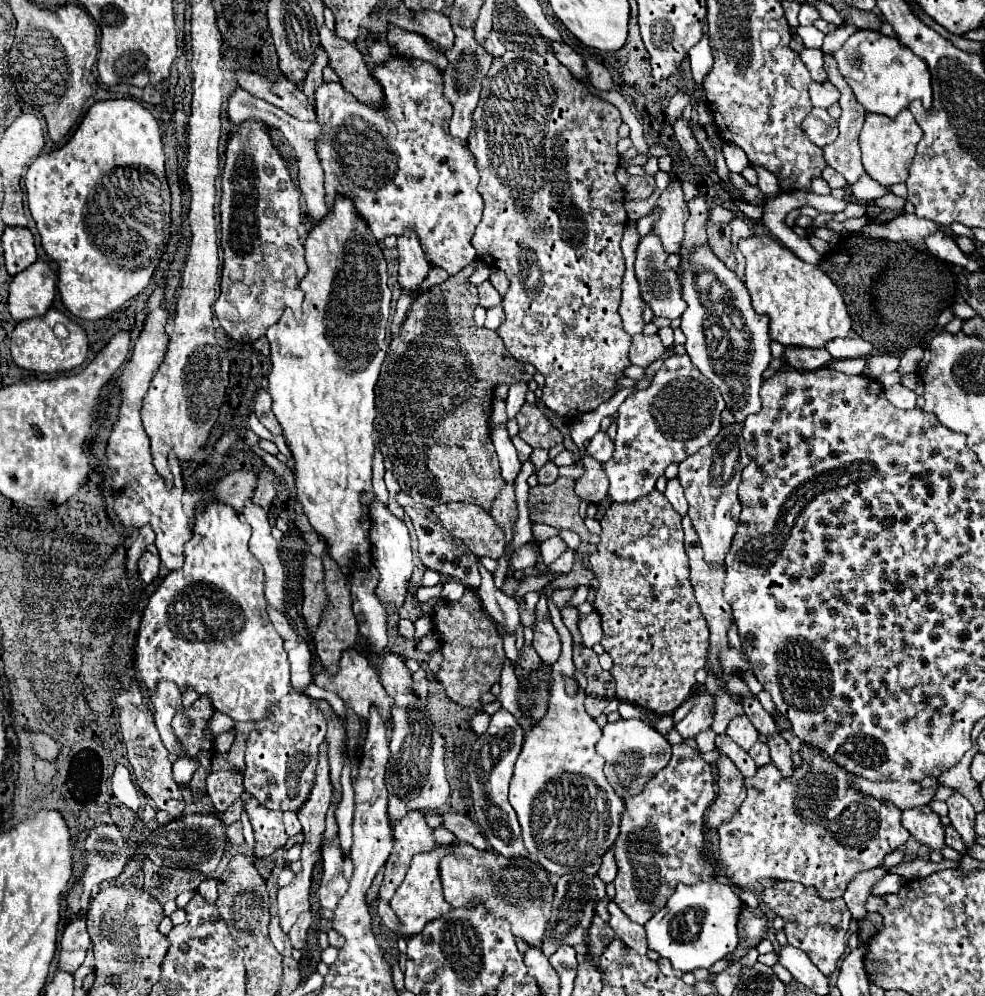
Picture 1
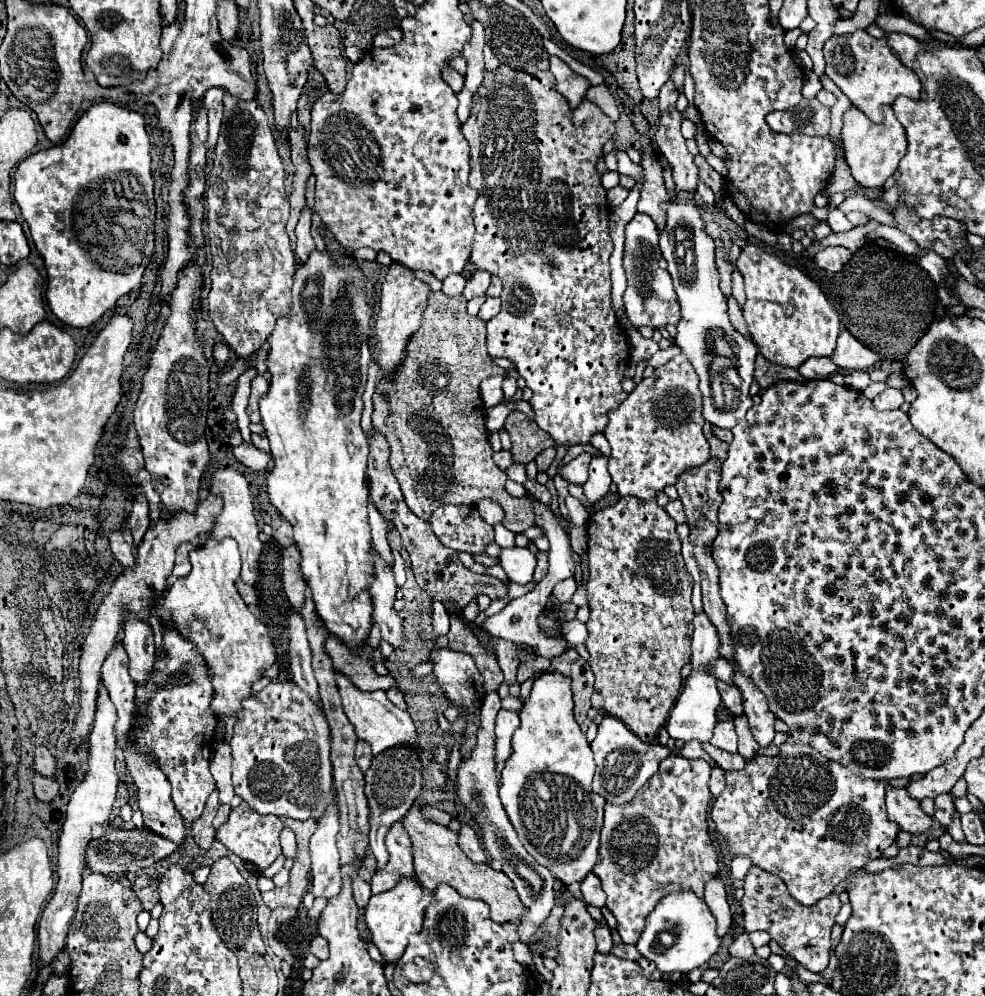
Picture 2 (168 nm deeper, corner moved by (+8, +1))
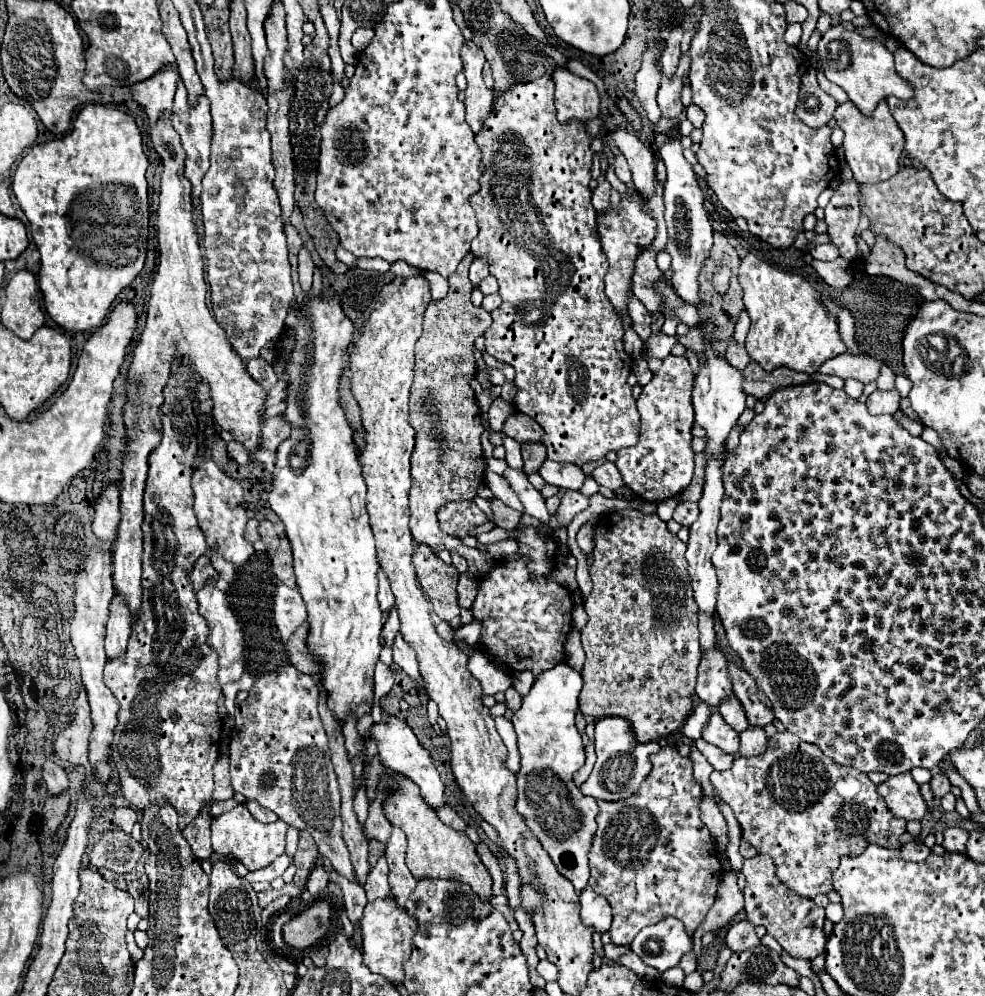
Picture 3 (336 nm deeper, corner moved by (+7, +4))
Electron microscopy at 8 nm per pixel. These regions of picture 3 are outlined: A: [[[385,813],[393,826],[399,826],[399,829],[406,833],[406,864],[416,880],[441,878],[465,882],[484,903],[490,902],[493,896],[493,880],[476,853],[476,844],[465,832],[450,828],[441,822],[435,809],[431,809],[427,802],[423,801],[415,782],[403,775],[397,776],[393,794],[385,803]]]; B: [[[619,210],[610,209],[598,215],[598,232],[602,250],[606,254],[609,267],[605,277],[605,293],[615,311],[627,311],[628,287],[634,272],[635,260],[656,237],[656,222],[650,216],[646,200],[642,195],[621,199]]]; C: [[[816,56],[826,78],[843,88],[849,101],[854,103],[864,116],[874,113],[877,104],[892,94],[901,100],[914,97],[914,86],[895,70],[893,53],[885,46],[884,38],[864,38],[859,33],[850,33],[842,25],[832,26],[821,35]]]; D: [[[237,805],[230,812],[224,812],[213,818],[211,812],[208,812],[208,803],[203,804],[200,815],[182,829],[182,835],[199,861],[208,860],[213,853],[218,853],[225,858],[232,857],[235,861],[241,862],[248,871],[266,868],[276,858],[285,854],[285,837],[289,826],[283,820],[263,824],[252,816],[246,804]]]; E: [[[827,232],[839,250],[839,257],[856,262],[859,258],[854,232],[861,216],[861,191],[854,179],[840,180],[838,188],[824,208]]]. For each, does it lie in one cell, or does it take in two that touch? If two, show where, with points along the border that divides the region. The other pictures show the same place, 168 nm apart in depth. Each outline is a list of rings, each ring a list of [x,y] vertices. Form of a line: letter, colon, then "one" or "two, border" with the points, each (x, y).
A: one
B: one
C: one
D: two, border (213, 818), (210, 823), (210, 842), (214, 852)
E: one

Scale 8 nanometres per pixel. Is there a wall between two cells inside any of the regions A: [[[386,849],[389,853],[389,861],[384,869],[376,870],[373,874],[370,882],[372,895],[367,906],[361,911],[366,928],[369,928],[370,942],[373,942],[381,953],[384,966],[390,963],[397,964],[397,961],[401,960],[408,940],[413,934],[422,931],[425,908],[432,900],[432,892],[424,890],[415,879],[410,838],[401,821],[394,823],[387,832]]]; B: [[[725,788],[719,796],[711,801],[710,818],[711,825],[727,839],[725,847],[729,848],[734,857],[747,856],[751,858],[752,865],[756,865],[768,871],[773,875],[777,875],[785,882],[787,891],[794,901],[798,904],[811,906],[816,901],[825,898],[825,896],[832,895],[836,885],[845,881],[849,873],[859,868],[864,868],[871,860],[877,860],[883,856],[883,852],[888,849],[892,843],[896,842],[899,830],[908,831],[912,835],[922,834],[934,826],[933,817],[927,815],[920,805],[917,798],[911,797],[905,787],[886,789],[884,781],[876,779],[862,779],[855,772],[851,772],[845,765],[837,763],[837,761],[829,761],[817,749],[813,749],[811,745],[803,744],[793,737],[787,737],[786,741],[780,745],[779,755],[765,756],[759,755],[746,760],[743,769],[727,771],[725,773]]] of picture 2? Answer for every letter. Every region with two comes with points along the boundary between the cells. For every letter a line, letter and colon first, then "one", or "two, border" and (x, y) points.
A: two, border (414, 879), (412, 877), (404, 877), (391, 888), (372, 894)
B: two, border (886, 789), (884, 794), (886, 815), (900, 829)

